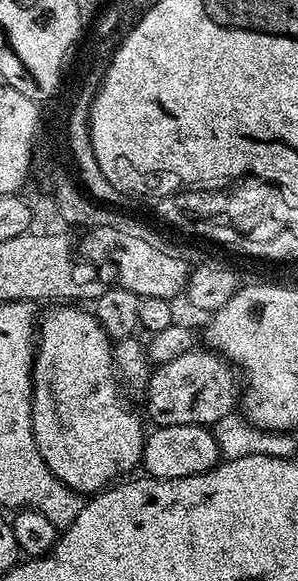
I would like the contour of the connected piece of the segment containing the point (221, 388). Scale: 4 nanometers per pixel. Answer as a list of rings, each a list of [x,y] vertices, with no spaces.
[[[194,350],[184,352],[179,358],[171,358],[171,362],[156,365],[150,371],[149,385],[145,387],[144,411],[157,426],[187,426],[203,424],[212,426],[219,418],[231,415],[239,404],[239,372],[224,356],[218,356],[212,350]]]

